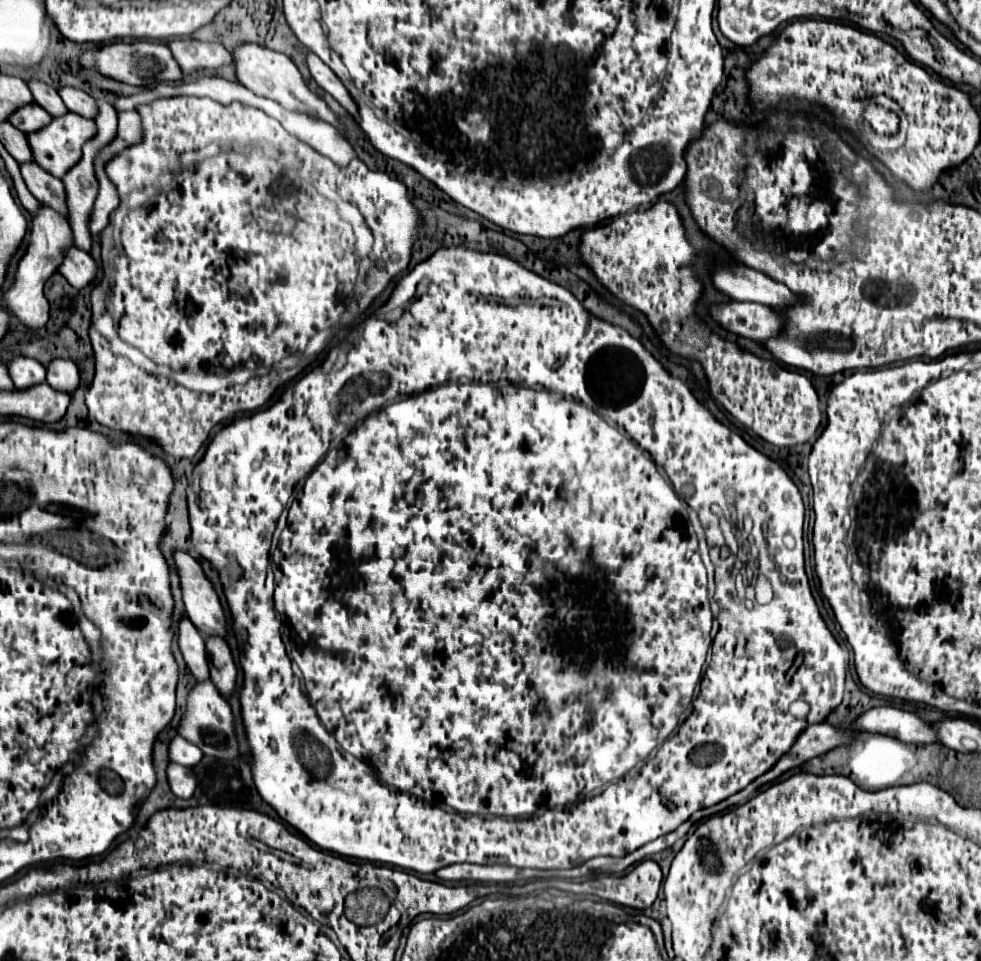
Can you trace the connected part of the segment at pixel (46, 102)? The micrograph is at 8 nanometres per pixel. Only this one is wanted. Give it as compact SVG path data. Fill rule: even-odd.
M27 80L27 86L35 98L35 102L39 106L43 106L51 116L61 116L67 112L65 104L61 102L57 90L53 90L53 86L45 84L45 82L37 82L37 80Z

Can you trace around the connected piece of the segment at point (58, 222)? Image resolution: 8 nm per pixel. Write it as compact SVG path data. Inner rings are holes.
M39 204L39 210L33 214L27 252L23 254L23 258L17 264L17 272L15 272L15 280L13 280L11 288L3 294L5 308L19 322L23 322L29 328L43 328L49 320L49 302L43 296L43 282L57 270L57 266L61 264L61 258L63 258L63 250L67 246L73 246L67 218L57 214L53 208Z

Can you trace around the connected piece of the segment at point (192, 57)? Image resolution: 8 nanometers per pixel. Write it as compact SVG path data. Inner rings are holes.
M181 38L181 40L171 40L167 44L173 58L181 66L183 74L191 74L193 70L203 70L203 68L213 70L231 62L229 50L225 50L225 46L219 42L215 44L193 38Z

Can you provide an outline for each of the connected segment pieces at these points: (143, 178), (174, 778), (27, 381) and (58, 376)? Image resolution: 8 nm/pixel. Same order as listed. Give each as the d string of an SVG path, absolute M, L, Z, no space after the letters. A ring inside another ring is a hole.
M173 96L173 98L157 98L149 104L141 104L141 106L137 106L137 112L139 112L141 124L143 124L141 142L127 146L117 156L113 156L113 160L109 160L105 164L105 172L117 188L120 204L110 215L110 222L101 233L102 279L96 283L97 286L94 287L90 296L92 318L89 336L93 352L95 352L95 376L93 376L91 386L85 392L85 402L87 402L89 414L99 424L103 424L107 428L125 430L129 434L141 434L141 436L153 438L159 446L163 446L163 450L167 454L191 458L203 446L203 442L207 440L207 436L215 424L219 424L239 412L258 410L268 402L277 388L282 386L279 384L279 380L281 380L281 384L285 384L285 380L279 378L275 370L271 370L263 376L253 376L244 385L226 389L220 385L217 377L220 377L221 374L227 374L227 372L233 372L233 370L273 368L277 362L281 362L283 358L289 358L289 356L299 358L305 352L309 340L317 332L327 330L327 332L331 332L332 338L333 327L344 327L345 324L351 322L351 317L352 319L357 318L365 311L359 308L359 300L363 296L367 296L367 292L369 292L367 282L364 280L363 285L360 283L341 283L341 272L347 270L349 280L355 282L357 270L353 270L351 260L347 262L347 256L345 256L345 248L353 248L353 230L347 220L341 220L337 209L343 205L357 204L361 214L367 220L373 236L375 236L373 258L375 258L375 266L377 266L377 274L375 274L377 290L379 290L377 294L382 293L389 284L383 278L389 278L389 276L393 278L395 268L403 270L405 266L409 266L411 250L419 242L419 238L425 230L425 222L423 222L417 206L413 204L413 196L409 194L407 186L401 180L395 180L385 172L369 170L365 166L365 162L361 162L359 158L353 158L353 162L349 162L349 166L340 168L333 164L329 158L289 134L277 120L267 116L259 109L245 107L238 102L223 105L217 104L209 98ZM186 165L192 166L187 170L180 170ZM161 186L165 186L165 190L156 192Z
M171 762L167 768L167 776L169 776L169 786L177 798L189 800L195 794L197 778L195 778L195 772L191 768L185 768L181 764Z
M17 356L7 364L7 370L17 388L27 388L37 382L45 382L45 368L35 358Z
M55 358L47 366L47 384L63 390L63 392L73 392L79 384L79 370L73 360L69 358Z

